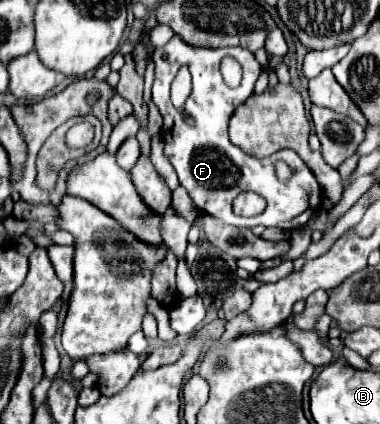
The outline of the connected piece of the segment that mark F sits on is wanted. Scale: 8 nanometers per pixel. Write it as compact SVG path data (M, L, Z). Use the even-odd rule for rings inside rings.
M174 35L164 47L154 51L156 63L156 79L154 79L154 103L164 117L162 137L164 137L164 155L174 165L180 185L188 191L196 209L238 227L280 227L284 231L294 231L306 227L306 223L314 217L322 203L322 189L314 177L314 173L306 167L306 163L292 149L282 149L270 157L252 157L242 149L230 143L228 139L228 119L234 109L246 101L254 93L254 83L262 71L262 65L256 61L254 53L244 47L224 47L224 49L206 49L184 43L178 35ZM168 55L168 59L164 59ZM224 55L232 55L242 65L242 83L236 89L230 89L222 75L218 61ZM188 65L192 75L192 93L184 103L184 111L194 117L194 127L188 127L182 119L182 113L170 103L170 83L174 81L178 69ZM282 159L294 169L294 177L288 183L280 183L274 173L274 161ZM242 191L260 193L268 207L258 217L236 219L232 213L232 201Z

